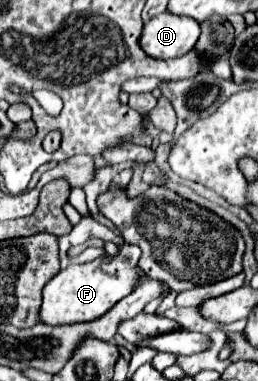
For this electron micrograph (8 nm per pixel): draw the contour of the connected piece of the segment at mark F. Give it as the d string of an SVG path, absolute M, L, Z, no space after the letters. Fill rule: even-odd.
M124 243L120 247L118 257L104 257L84 265L70 265L62 269L56 277L52 277L42 293L42 307L40 307L40 323L46 325L66 325L66 323L82 323L94 321L102 317L108 309L112 309L122 297L134 291L138 281L138 259L140 247Z

